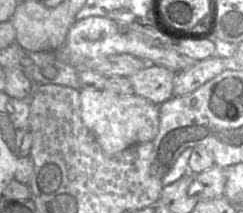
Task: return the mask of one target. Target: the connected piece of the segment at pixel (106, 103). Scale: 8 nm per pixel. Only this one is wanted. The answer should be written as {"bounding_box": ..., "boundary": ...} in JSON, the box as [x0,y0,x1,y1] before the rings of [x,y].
{"bounding_box":[80,90,159,156],"boundary":[[[80,90],[81,117],[106,156],[144,142],[152,142],[159,131],[159,105],[139,95],[118,95],[105,90]]]}

